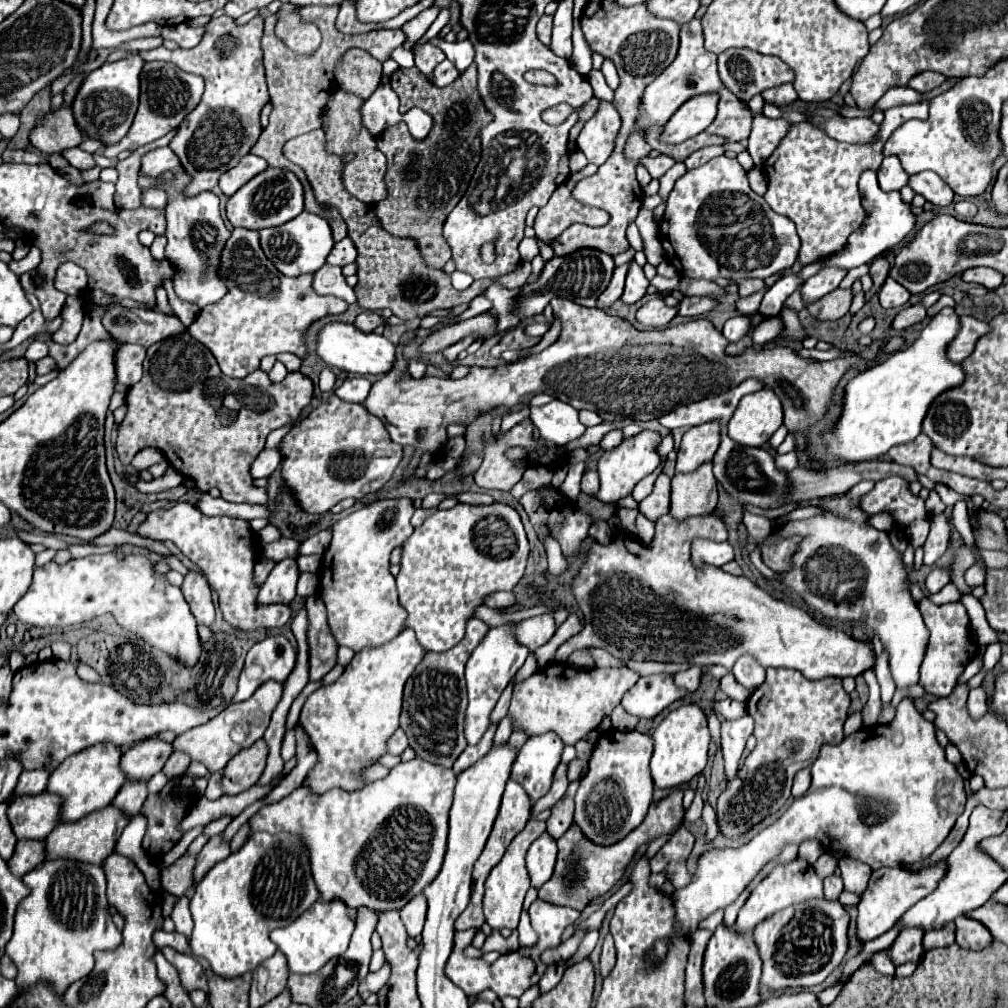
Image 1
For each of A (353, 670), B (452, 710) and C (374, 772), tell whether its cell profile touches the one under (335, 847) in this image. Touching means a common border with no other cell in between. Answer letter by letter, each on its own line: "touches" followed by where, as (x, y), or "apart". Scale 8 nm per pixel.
A: touches (331, 788)
B: touches (433, 762)
C: touches (381, 778)

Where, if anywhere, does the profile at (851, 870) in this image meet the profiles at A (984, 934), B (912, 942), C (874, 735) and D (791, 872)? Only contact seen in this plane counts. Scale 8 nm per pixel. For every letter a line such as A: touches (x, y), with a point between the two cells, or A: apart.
A: apart
B: apart
C: touches (859, 861)
D: apart

